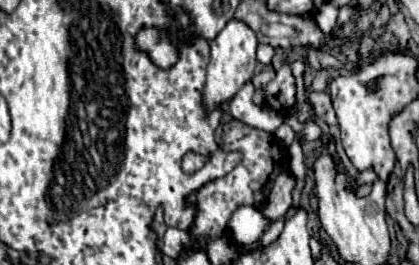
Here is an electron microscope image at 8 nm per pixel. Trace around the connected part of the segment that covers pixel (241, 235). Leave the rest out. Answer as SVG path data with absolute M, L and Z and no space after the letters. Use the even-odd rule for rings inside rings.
M242 206L238 208L232 218L230 218L230 234L238 244L252 244L256 240L260 240L260 236L264 234L264 230L268 230L270 222L262 216L262 212L254 206Z

